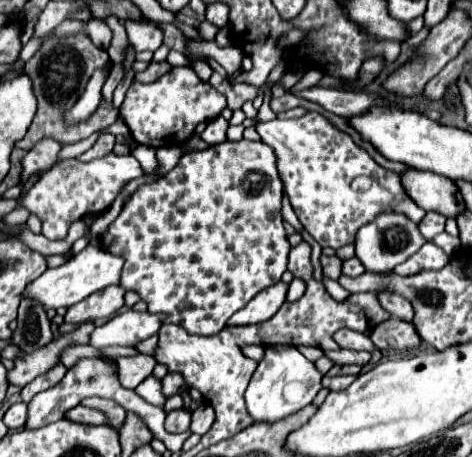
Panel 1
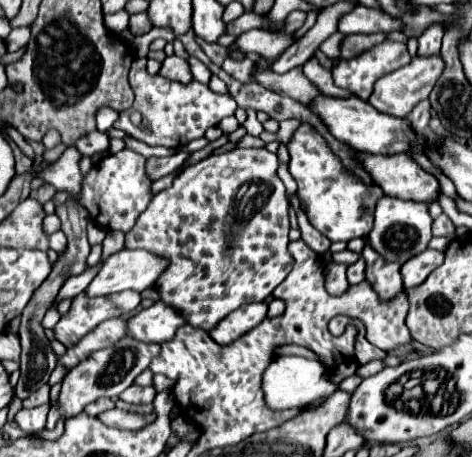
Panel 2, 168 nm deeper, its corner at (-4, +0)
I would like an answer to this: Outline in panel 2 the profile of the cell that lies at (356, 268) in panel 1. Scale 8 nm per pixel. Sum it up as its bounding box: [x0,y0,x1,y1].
[348,259,366,285]

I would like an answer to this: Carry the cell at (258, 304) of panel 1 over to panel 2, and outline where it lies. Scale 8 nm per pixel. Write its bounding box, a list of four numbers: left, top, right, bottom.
[210,303,266,345]

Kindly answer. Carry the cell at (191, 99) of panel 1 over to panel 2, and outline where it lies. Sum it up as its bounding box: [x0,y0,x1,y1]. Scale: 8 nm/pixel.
[114,57,238,147]

